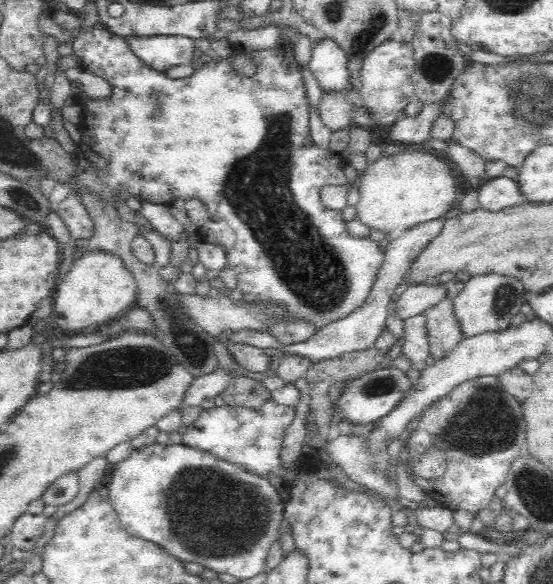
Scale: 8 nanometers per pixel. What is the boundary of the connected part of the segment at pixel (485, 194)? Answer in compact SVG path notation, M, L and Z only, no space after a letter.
M504 176L485 179L477 191L479 192L478 199L481 210L497 212L526 204L516 181Z

